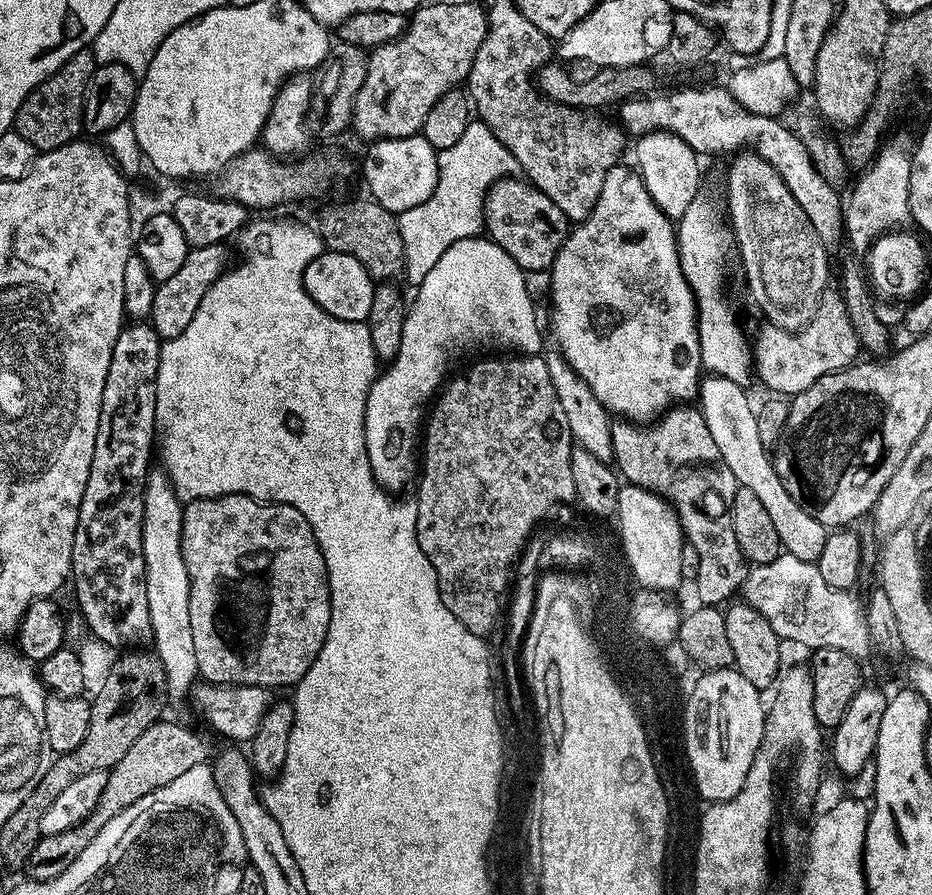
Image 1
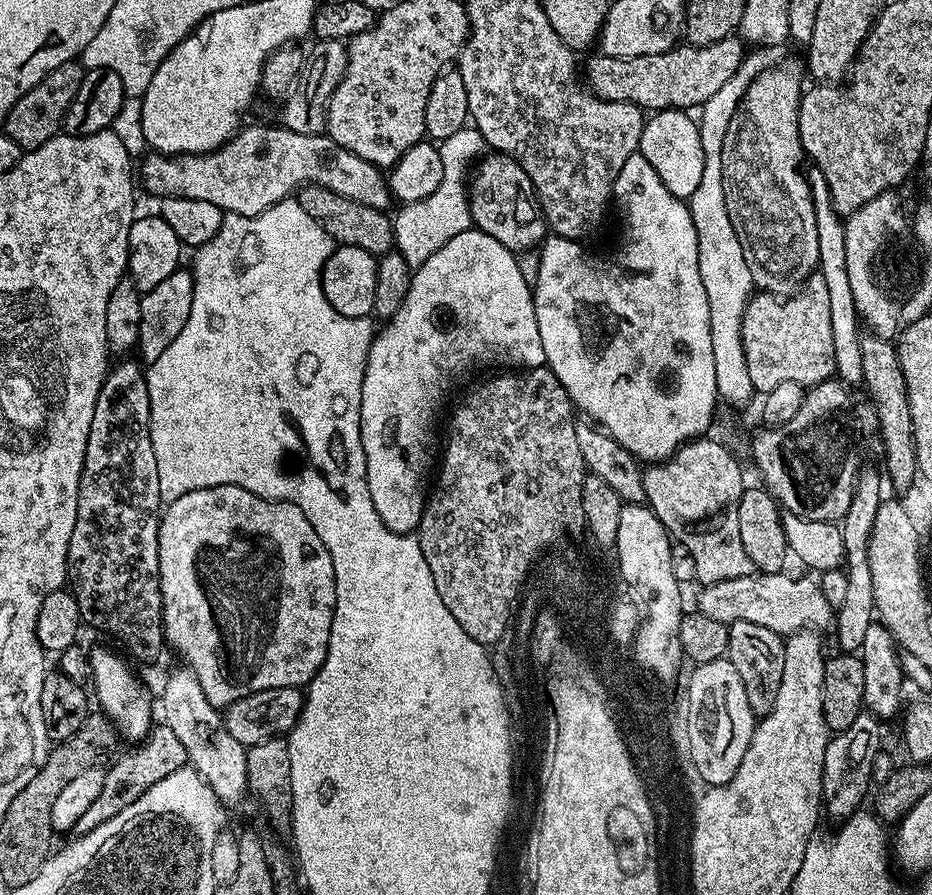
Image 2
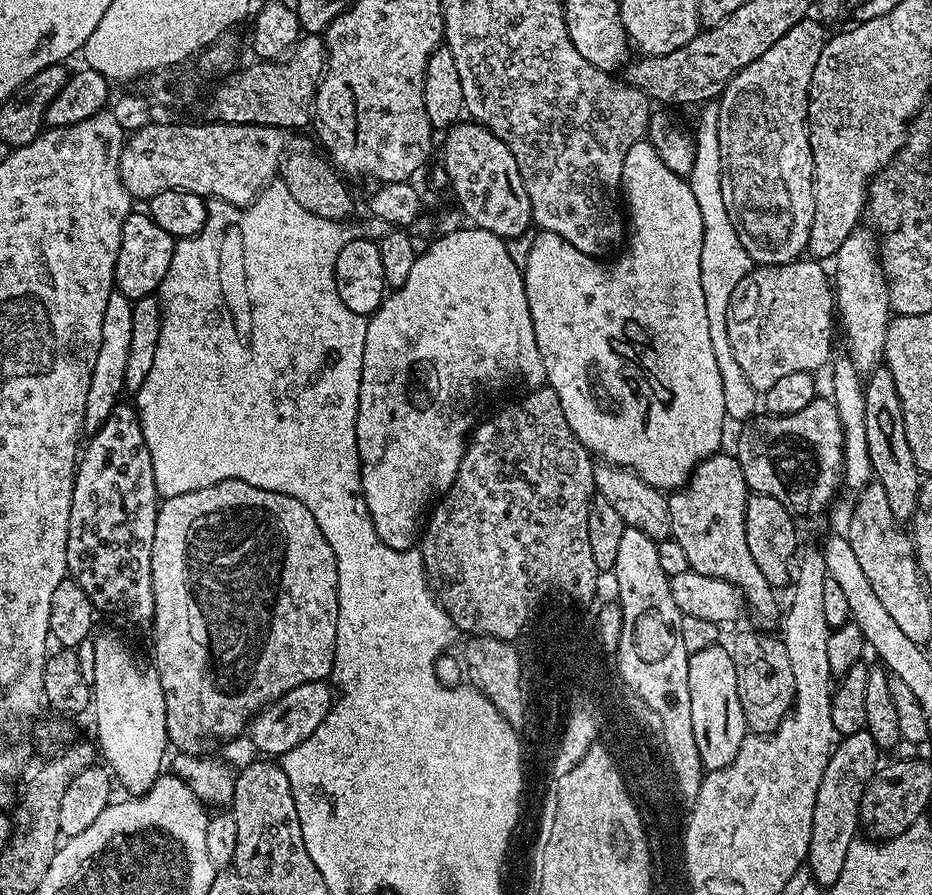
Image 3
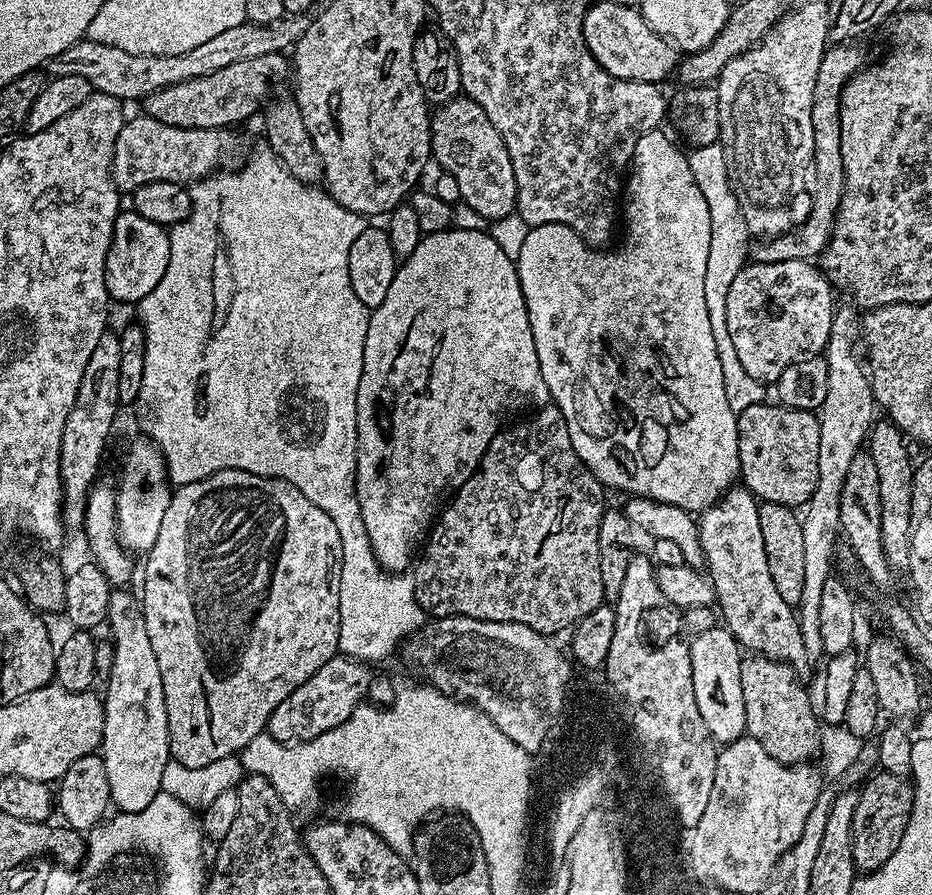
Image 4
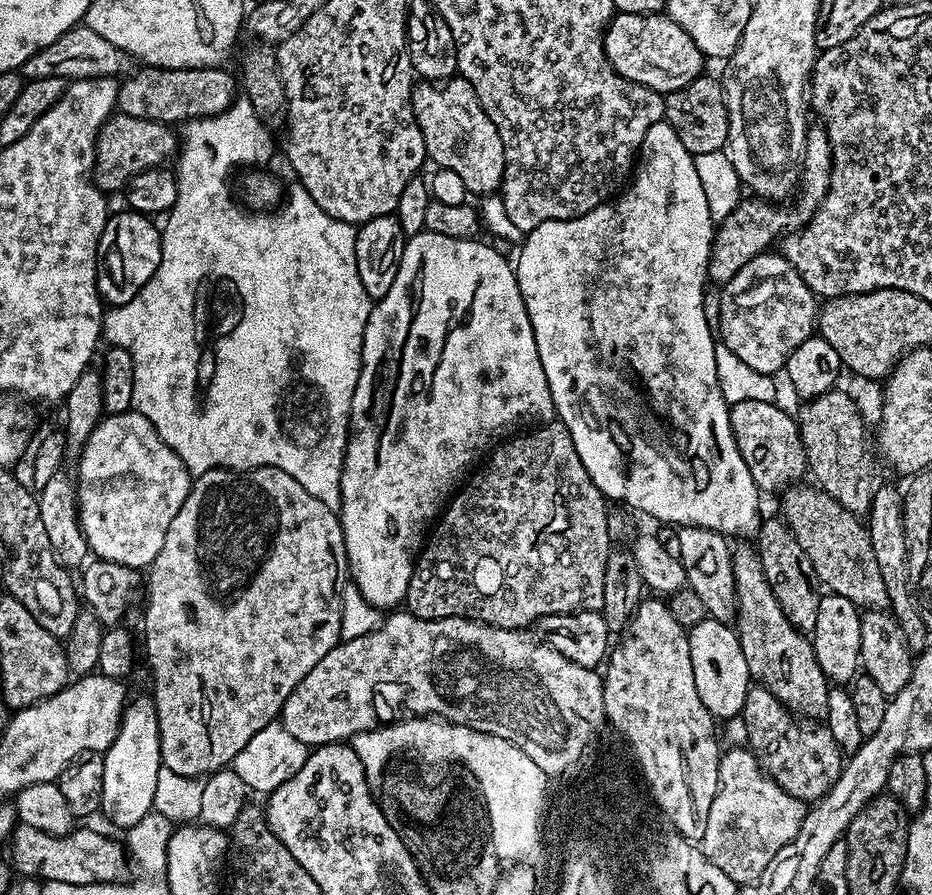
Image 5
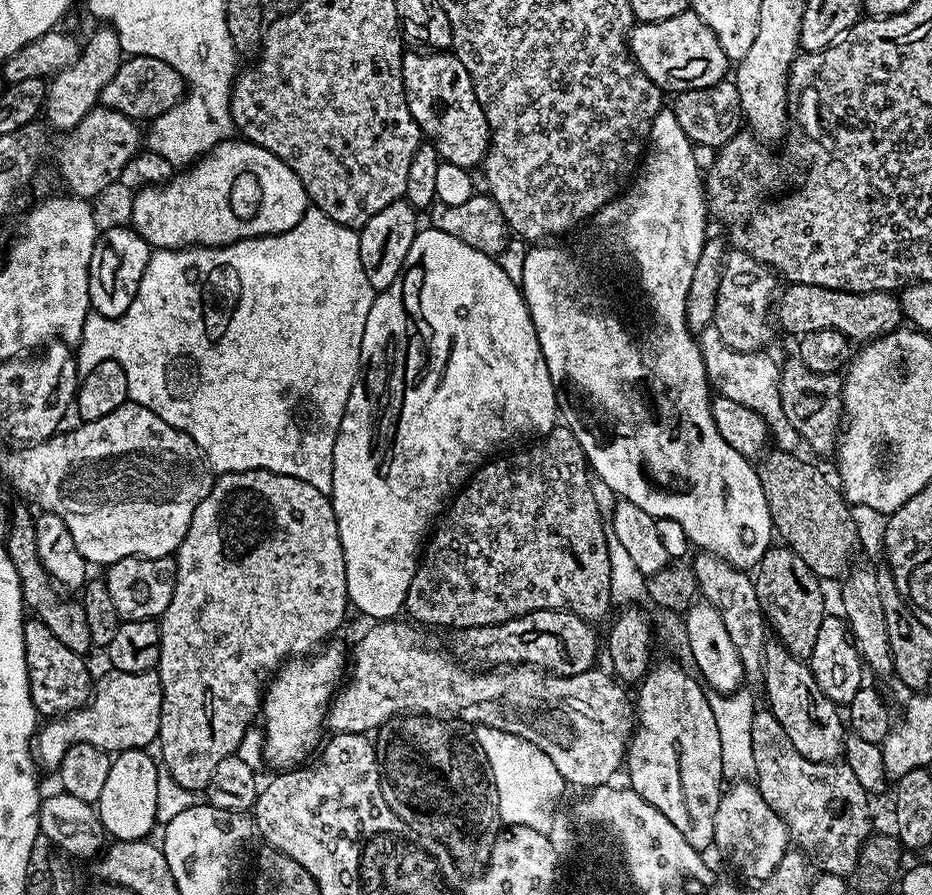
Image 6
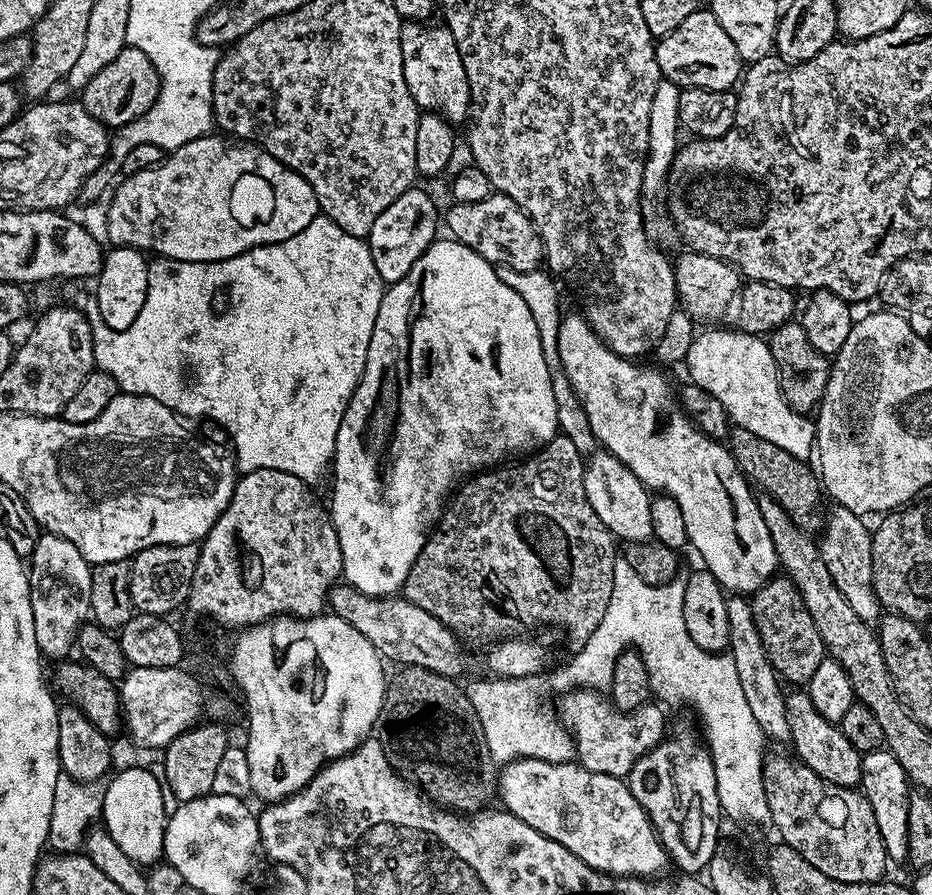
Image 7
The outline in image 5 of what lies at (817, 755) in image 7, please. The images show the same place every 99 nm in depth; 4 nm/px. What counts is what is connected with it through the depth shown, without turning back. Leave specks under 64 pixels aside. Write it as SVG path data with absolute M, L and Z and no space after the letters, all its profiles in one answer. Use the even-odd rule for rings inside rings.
M748 542L741 544L744 544L741 548L738 546L732 548L737 611L734 627L740 637L742 654L746 654L749 677L759 687L770 690L770 694L774 694L774 698L778 698L778 702L782 702L782 706L789 708L797 717L808 722L823 721L828 715L830 681L826 678L826 674L822 674L822 670L818 666L818 658L812 649L812 641L805 633L799 632L793 626L790 618L786 618L786 614L782 614L782 606L778 606L778 598L774 598L774 590L770 590L770 582L762 570L759 551L753 545L751 548Z

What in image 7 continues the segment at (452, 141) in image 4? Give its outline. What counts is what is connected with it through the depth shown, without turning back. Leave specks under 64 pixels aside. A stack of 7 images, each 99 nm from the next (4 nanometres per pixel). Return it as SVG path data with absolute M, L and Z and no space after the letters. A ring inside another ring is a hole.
M409 20L400 25L400 45L406 90L410 90L416 107L424 112L440 113L453 126L463 125L470 116L472 95L466 66L462 66L462 54L458 54L452 31L447 26L439 28L436 22Z

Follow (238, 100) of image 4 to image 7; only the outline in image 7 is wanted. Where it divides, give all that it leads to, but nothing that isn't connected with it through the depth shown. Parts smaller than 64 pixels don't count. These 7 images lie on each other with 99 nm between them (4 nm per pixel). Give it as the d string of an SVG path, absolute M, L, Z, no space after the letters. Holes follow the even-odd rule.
M126 46L120 51L118 58L114 58L108 66L102 66L102 70L98 70L98 74L94 74L90 82L86 82L78 100L105 128L119 130L134 122L134 118L146 114L146 110L150 110L159 93L160 75L158 70L154 70L154 62L150 62L150 58L142 54L142 50Z

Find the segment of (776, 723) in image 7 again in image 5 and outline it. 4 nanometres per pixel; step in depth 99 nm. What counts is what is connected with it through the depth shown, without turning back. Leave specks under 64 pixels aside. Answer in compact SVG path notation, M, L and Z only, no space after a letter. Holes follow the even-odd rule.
M681 527L678 531L678 550L680 565L686 570L687 587L702 598L711 619L731 625L737 613L736 579L732 568L732 548L724 533L709 528Z

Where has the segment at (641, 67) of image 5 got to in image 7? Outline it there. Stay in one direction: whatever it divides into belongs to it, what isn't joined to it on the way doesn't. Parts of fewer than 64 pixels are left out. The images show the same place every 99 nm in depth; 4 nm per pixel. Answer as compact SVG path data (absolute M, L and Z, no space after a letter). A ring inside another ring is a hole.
M697 10L690 14L690 18L686 18L686 22L678 26L678 30L659 37L655 45L661 77L674 82L681 90L705 88L727 92L741 79L742 61L738 50L730 34L722 30L718 18L714 18L711 10Z

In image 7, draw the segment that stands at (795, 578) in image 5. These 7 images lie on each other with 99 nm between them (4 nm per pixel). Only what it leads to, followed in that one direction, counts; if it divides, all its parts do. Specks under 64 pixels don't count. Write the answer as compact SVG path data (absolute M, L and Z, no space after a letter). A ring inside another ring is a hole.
M777 574L751 593L750 603L754 626L758 626L762 646L766 646L777 676L792 686L807 685L808 680L814 678L814 670L818 670L819 663L826 658L826 649L822 634L818 634L818 626L814 626L814 618L810 618L810 610L806 610L806 602L794 582L784 574Z

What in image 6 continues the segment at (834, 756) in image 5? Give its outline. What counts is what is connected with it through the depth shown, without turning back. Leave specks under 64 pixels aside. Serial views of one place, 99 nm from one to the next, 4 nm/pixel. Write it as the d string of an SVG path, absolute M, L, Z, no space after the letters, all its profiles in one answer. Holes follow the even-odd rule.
M758 710L754 722L750 722L750 750L754 750L754 783L757 790L766 798L766 806L782 818L788 828L791 843L808 857L813 865L820 867L821 873L847 877L856 868L860 851L869 836L873 835L872 808L868 805L870 794L858 782L854 770L843 762L810 762L798 754L794 742L786 735L786 730L778 723L778 718L767 710Z

